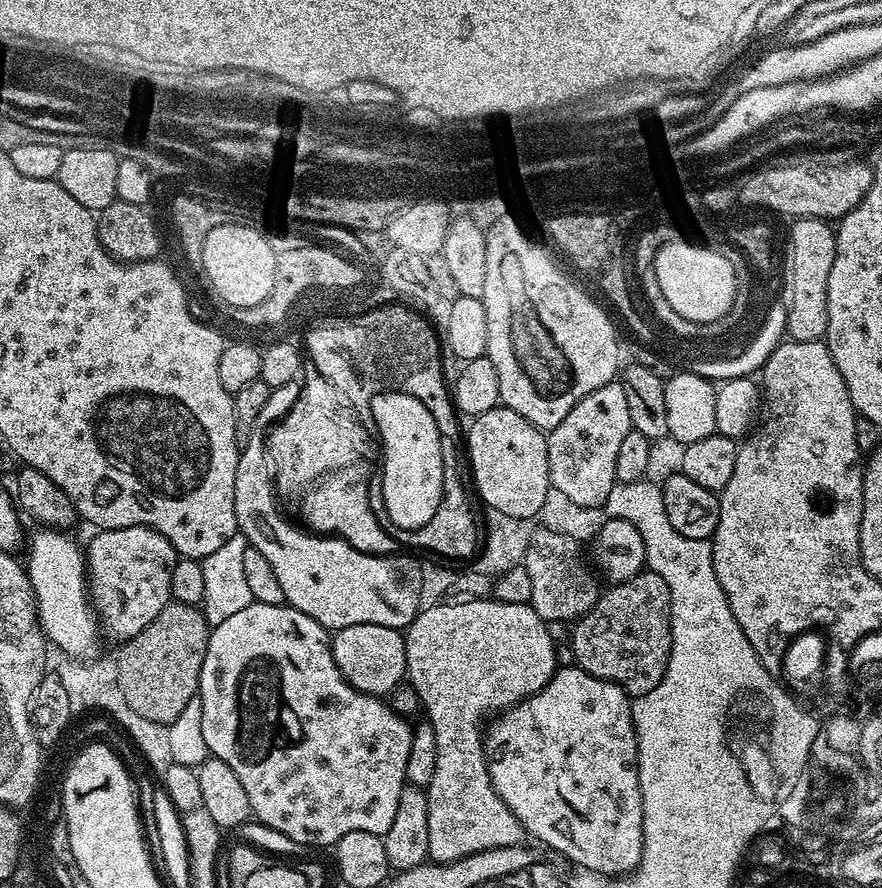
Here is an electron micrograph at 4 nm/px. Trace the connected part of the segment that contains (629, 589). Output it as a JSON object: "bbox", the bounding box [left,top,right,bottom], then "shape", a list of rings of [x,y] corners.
{"bbox":[571,570,672,698],"shape":[[[641,570],[628,581],[613,583],[609,588],[609,592],[601,591],[596,605],[571,629],[573,661],[583,672],[614,682],[635,698],[654,690],[668,665],[672,649],[670,590],[650,570]]]}

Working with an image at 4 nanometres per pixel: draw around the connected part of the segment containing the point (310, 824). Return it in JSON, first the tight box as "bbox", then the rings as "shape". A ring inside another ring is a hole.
{"bbox":[198,602,413,849],"shape":[[[253,602],[246,606],[246,610],[238,610],[238,614],[226,618],[226,622],[215,625],[208,634],[198,695],[202,702],[202,738],[206,738],[209,753],[226,762],[226,766],[238,774],[242,787],[250,797],[252,815],[257,821],[281,831],[287,838],[309,849],[331,849],[345,834],[351,834],[354,830],[366,830],[366,834],[382,837],[386,830],[390,830],[392,809],[398,806],[398,794],[402,794],[406,783],[404,771],[406,758],[410,758],[413,725],[405,717],[399,716],[381,697],[359,692],[346,682],[332,657],[329,629],[314,622],[314,618],[302,614],[297,608],[288,607],[287,603],[270,606]]]}

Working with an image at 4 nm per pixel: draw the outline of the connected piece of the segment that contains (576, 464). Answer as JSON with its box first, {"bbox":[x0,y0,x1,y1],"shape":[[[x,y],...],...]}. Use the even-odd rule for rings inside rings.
{"bbox":[547,382,632,508],"shape":[[[613,382],[586,394],[575,406],[547,433],[548,461],[550,462],[551,487],[562,490],[571,502],[580,508],[599,508],[604,505],[610,490],[617,484],[614,461],[618,458],[618,449],[626,434],[632,431],[630,422],[630,405],[626,403],[626,390],[623,383]]]}

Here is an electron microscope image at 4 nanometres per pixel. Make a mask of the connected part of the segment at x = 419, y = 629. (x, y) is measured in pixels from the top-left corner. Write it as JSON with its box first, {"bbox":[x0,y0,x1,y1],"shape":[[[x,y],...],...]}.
{"bbox":[404,598,558,864],"shape":[[[495,598],[457,599],[453,604],[439,602],[421,607],[420,613],[414,618],[414,622],[404,632],[404,649],[406,650],[406,666],[408,667],[406,680],[418,694],[423,715],[428,715],[425,716],[427,723],[434,726],[434,738],[438,742],[438,766],[434,766],[434,778],[429,782],[426,789],[428,793],[428,813],[430,814],[428,860],[434,864],[449,864],[455,860],[466,858],[470,854],[478,854],[482,850],[514,846],[525,839],[526,833],[523,826],[518,822],[518,818],[514,818],[510,806],[506,806],[506,802],[502,802],[502,798],[496,793],[490,782],[488,753],[484,746],[485,733],[482,731],[482,725],[485,723],[484,715],[487,712],[493,711],[492,713],[495,713],[497,710],[507,710],[514,704],[521,704],[523,700],[528,699],[538,690],[542,690],[542,686],[546,686],[546,682],[550,682],[550,678],[555,674],[558,667],[558,661],[556,661],[557,641],[552,640],[550,634],[547,633],[545,620],[534,611],[531,603],[511,604]]]}

